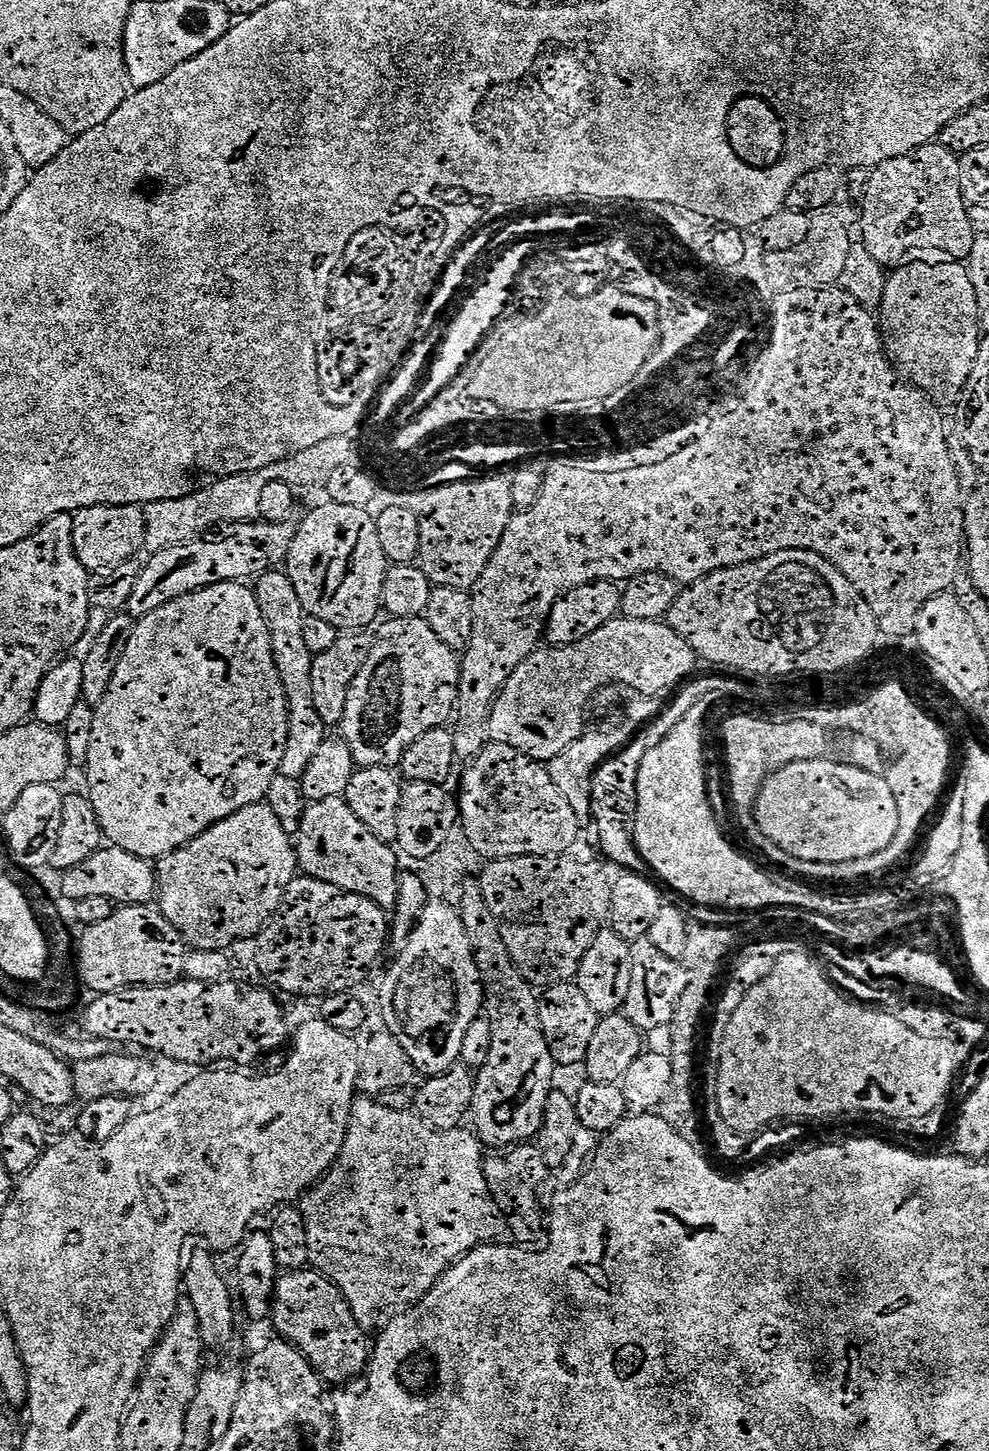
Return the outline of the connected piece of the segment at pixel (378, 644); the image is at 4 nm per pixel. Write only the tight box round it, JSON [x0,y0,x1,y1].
[338,616,460,768]

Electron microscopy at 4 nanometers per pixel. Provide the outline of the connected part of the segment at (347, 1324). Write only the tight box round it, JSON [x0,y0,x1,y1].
[271,1270,369,1380]

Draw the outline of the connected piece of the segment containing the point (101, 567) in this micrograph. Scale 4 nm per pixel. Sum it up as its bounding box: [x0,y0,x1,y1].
[72,504,145,578]

